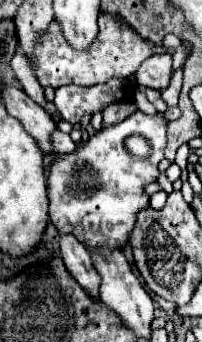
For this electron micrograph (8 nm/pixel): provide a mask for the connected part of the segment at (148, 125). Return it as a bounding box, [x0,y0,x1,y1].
[48,110,168,256]

